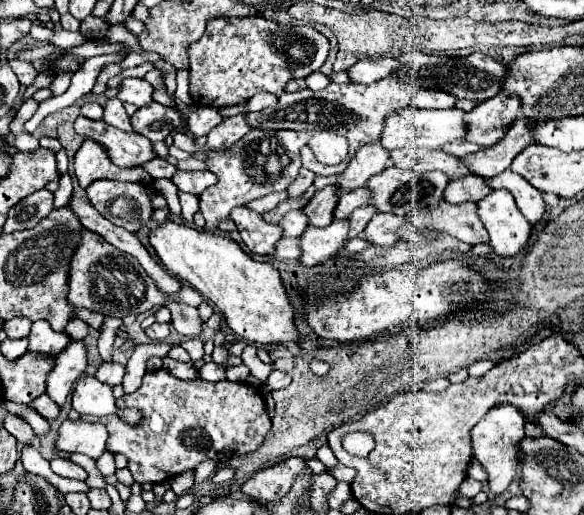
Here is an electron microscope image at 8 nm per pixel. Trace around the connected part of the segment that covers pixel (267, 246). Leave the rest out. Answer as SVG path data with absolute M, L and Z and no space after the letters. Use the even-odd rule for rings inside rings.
M240 205L232 211L230 219L238 225L242 241L246 243L246 247L252 253L258 255L270 255L276 249L276 243L282 237L282 227L268 223L262 219L260 213L256 213L254 209Z

